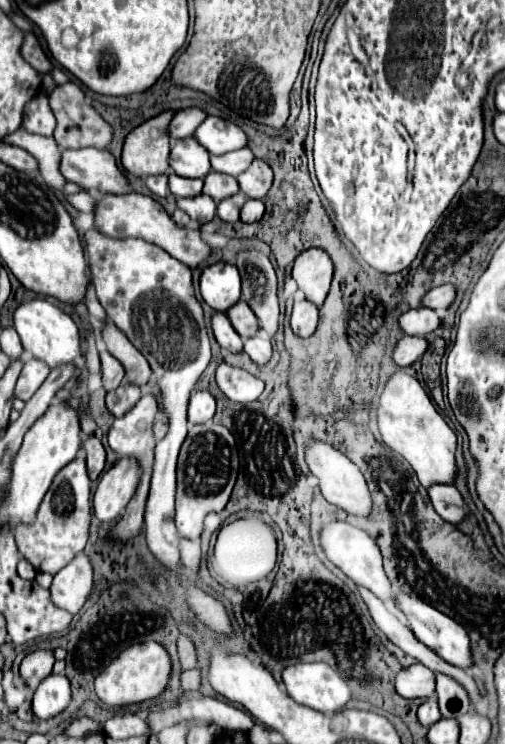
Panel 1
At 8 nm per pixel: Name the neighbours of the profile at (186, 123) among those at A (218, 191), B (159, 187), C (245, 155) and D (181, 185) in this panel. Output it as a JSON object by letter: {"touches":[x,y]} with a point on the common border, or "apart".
{"A":"apart","B":"apart","C":"apart","D":"apart"}

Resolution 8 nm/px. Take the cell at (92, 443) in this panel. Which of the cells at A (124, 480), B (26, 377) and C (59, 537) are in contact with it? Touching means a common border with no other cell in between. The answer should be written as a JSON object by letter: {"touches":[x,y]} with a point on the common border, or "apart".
{"A":{"touches":[102,473]},"B":"apart","C":{"touches":[86,468]}}

